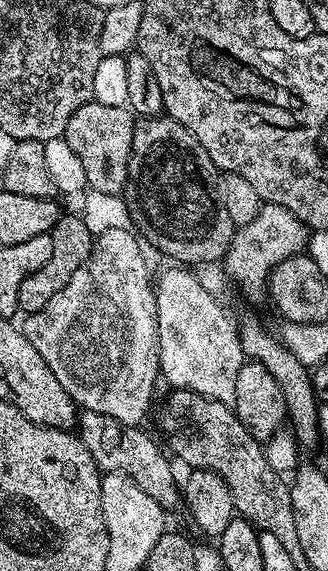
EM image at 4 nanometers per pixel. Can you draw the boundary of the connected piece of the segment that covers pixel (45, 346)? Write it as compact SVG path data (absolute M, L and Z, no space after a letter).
M129 226L108 229L95 238L94 248L88 257L88 261L84 261L84 265L80 265L80 269L76 269L76 273L72 273L72 281L68 281L68 285L64 285L64 289L60 289L60 293L56 293L56 297L52 297L52 301L48 301L48 305L44 305L44 309L26 315L24 319L26 321L24 332L28 341L36 347L37 353L44 357L44 361L48 363L48 368L52 369L52 373L56 375L56 380L60 381L60 385L67 390L67 393L71 395L82 411L91 411L97 415L112 417L116 421L127 423L133 427L139 426L143 422L141 419L149 413L150 399L155 398L153 383L160 376L158 366L158 318L156 317L156 301L154 300L156 287L152 282L152 275L150 279L150 271L151 268L142 256L142 243L138 235Z

